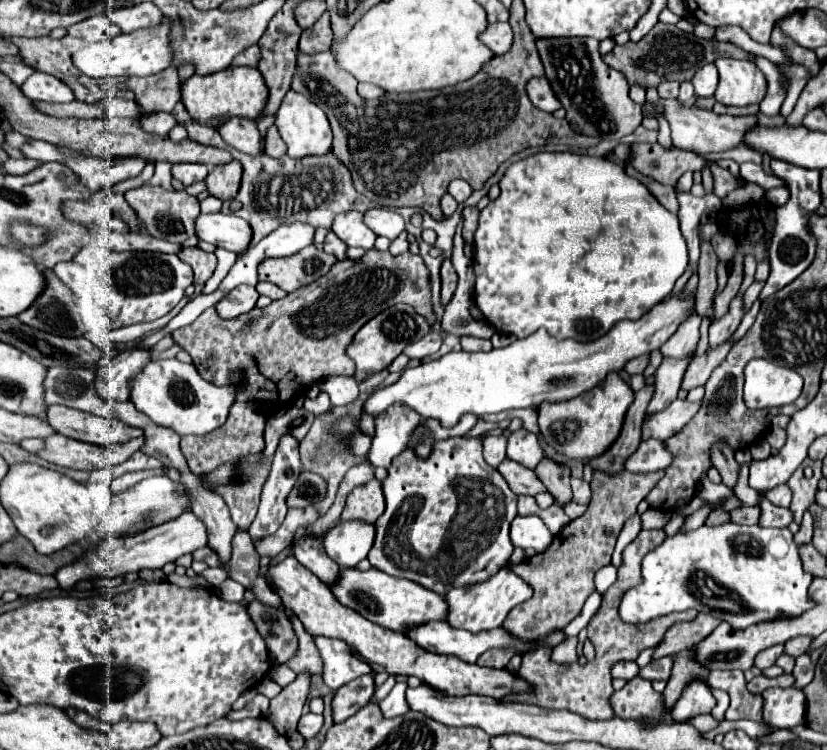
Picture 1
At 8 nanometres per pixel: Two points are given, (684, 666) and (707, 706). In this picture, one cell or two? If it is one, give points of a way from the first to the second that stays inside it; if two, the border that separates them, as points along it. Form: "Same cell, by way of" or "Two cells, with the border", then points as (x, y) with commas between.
Two cells, with the border (668, 713), (676, 705), (676, 701), (680, 698), (684, 687), (693, 678), (697, 677), (702, 679), (702, 681), (706, 681)

